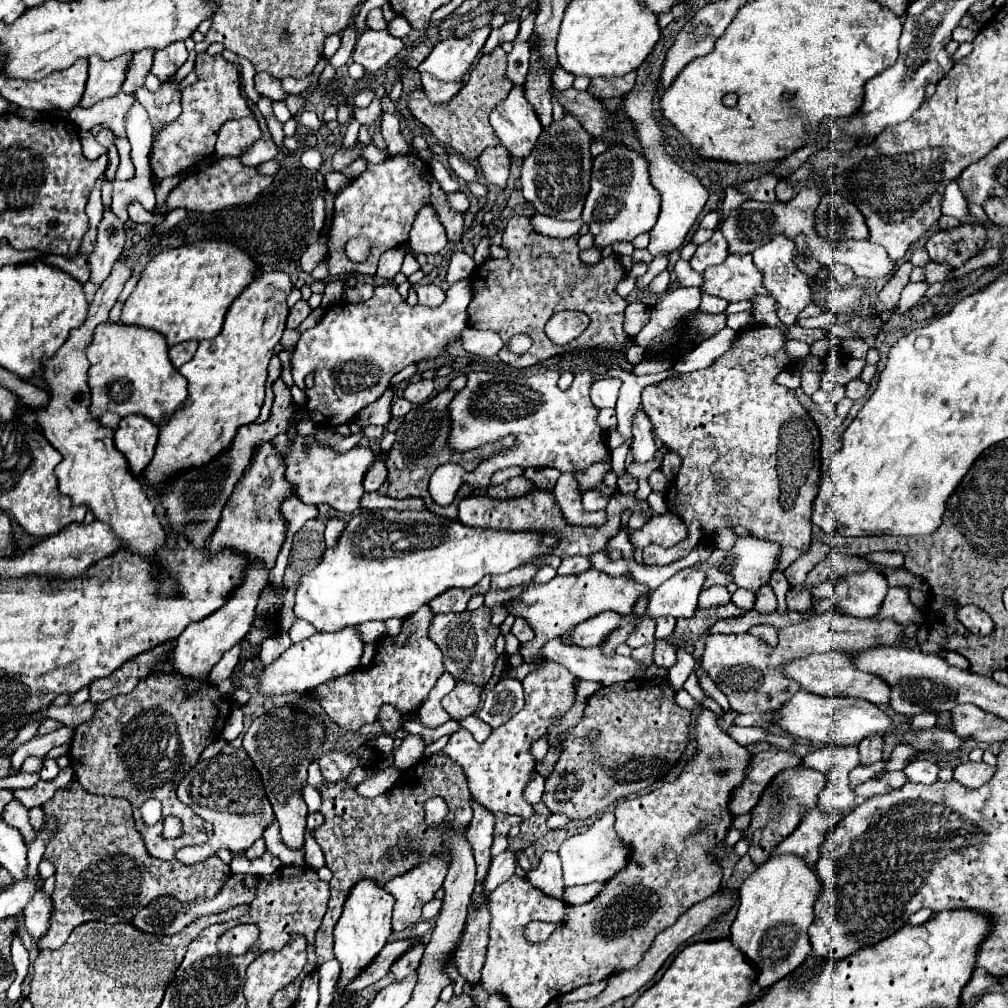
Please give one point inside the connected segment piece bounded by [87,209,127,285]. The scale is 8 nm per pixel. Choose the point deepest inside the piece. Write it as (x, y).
(112, 231)

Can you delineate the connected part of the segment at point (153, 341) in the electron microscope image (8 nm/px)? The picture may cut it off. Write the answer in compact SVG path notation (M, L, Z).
M121 323L97 325L91 343L87 345L87 359L91 363L87 377L91 387L89 415L99 419L107 411L119 417L141 415L161 425L173 415L189 397L187 379L171 365L165 337L151 329L125 327Z

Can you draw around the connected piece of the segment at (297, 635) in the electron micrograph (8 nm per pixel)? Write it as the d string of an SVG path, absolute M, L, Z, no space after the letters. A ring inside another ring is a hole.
M298 619L290 629L290 638L293 643L300 642L313 634L317 630L307 621Z

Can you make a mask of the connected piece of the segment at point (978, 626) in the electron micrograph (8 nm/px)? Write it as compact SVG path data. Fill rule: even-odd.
M975 605L957 607L957 619L965 625L965 629L969 629L975 635L991 635L991 631L995 629L989 615Z

